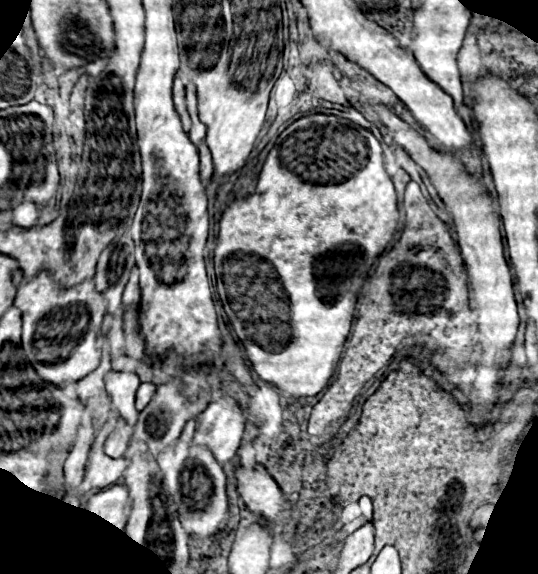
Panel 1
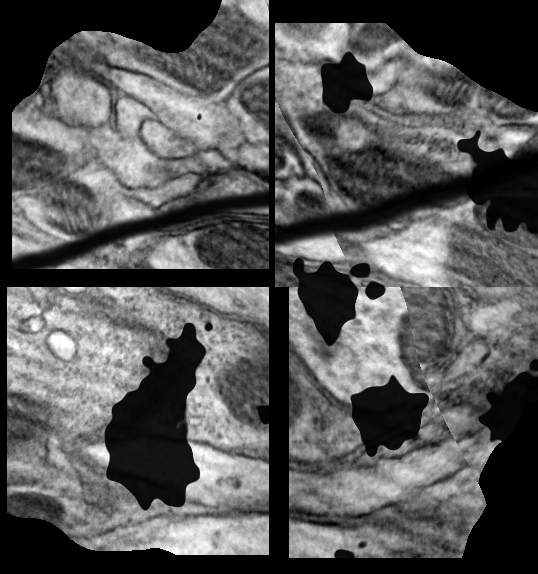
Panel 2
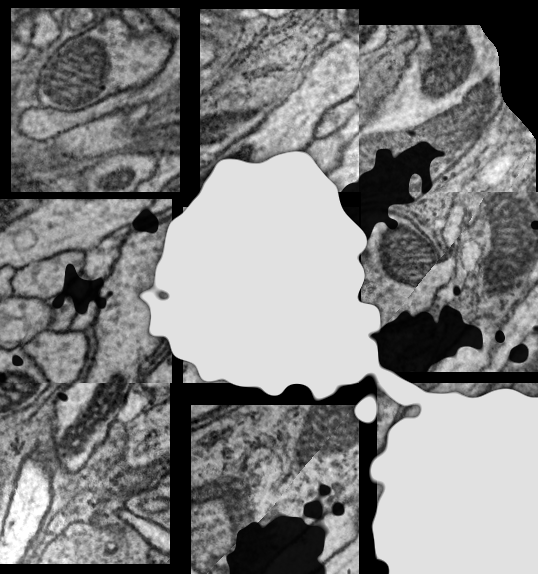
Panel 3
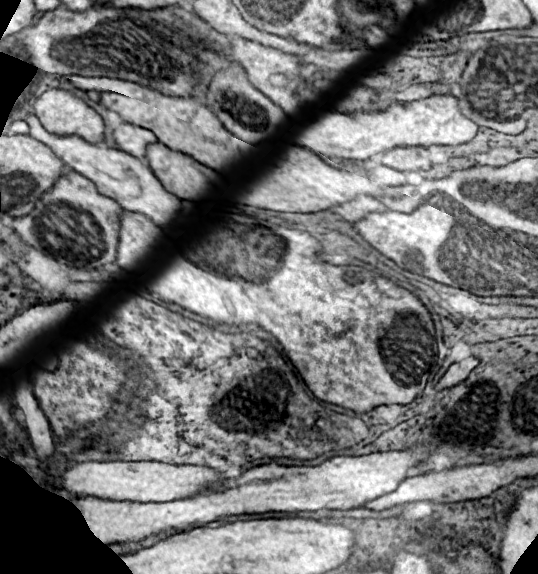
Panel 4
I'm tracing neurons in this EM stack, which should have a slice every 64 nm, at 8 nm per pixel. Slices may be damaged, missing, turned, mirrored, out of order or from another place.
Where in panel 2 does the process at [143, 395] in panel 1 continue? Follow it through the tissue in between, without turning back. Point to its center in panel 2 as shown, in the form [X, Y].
[174, 169]

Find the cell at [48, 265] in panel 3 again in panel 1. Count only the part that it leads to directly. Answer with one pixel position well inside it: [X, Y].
[115, 444]

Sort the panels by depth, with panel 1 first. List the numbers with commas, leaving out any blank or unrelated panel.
1, 2, 4, 3

